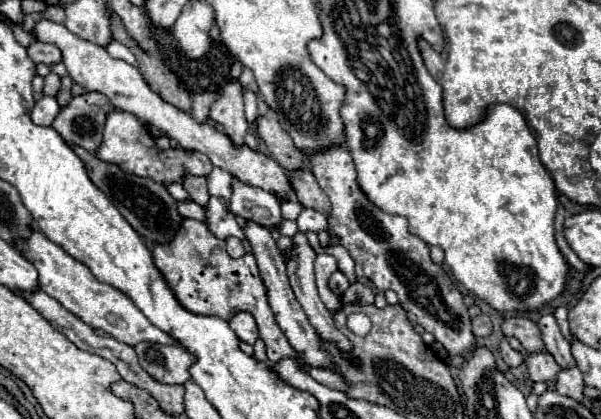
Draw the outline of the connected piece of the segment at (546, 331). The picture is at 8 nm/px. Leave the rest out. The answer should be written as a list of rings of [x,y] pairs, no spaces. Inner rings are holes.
[[[544,314],[536,324],[540,328],[542,342],[544,342],[546,350],[554,356],[558,366],[572,366],[574,358],[570,354],[570,342],[560,334],[560,328],[558,328],[554,316],[552,314]]]

